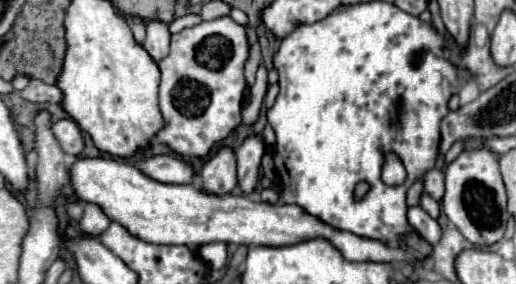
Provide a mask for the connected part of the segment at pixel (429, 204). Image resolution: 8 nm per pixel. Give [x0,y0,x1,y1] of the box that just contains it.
[420,195,440,219]

